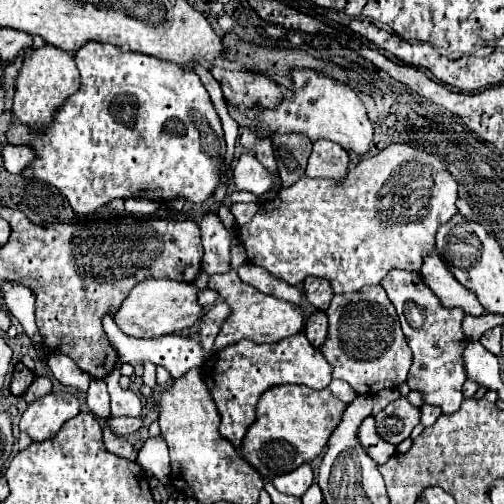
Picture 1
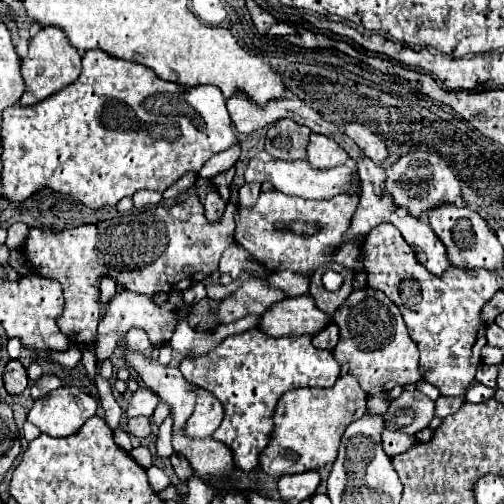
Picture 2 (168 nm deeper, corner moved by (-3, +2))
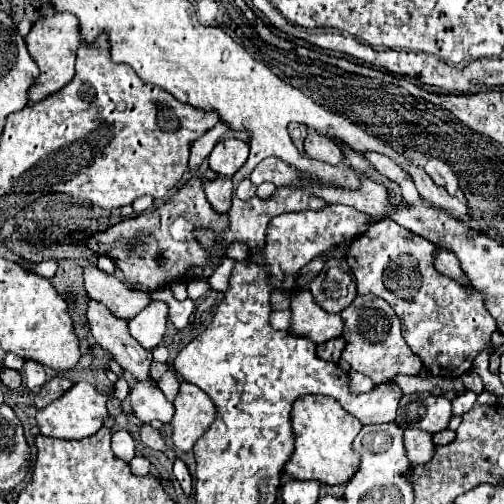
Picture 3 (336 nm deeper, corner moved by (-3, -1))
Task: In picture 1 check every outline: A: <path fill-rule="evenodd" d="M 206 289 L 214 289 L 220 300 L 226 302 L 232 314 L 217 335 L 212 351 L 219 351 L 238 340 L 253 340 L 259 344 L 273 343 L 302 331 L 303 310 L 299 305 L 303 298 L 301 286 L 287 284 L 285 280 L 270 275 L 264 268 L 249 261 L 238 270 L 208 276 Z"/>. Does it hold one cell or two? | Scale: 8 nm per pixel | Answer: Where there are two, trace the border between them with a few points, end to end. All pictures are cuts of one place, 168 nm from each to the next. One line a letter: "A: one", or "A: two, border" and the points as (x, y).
A: two, border (236, 271), (242, 281), (253, 285), (261, 292), (298, 305)

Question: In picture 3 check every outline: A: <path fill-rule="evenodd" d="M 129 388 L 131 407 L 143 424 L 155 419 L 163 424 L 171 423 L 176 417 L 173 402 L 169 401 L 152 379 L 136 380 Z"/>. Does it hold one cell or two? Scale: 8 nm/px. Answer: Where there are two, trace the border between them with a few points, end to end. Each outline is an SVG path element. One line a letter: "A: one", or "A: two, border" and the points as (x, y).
A: one

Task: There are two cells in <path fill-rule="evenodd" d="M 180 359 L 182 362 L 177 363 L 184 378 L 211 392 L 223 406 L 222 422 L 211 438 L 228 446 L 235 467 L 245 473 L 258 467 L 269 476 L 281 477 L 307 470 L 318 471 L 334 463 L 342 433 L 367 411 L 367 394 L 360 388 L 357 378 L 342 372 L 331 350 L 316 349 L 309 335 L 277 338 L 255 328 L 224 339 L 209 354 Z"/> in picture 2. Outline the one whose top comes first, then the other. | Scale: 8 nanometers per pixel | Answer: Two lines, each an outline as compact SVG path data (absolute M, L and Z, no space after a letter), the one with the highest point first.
M257 328L224 339L209 354L180 359L182 362L177 363L184 378L211 392L223 406L222 422L211 438L228 446L235 467L245 473L259 465L259 454L272 432L278 399L296 388L330 388L343 373L331 350L316 349L312 345L312 336L270 337Z
M342 373L330 388L296 388L278 399L273 415L273 428L268 444L259 454L258 468L269 476L318 471L336 461L342 433L351 422L367 411L367 394L357 378Z

